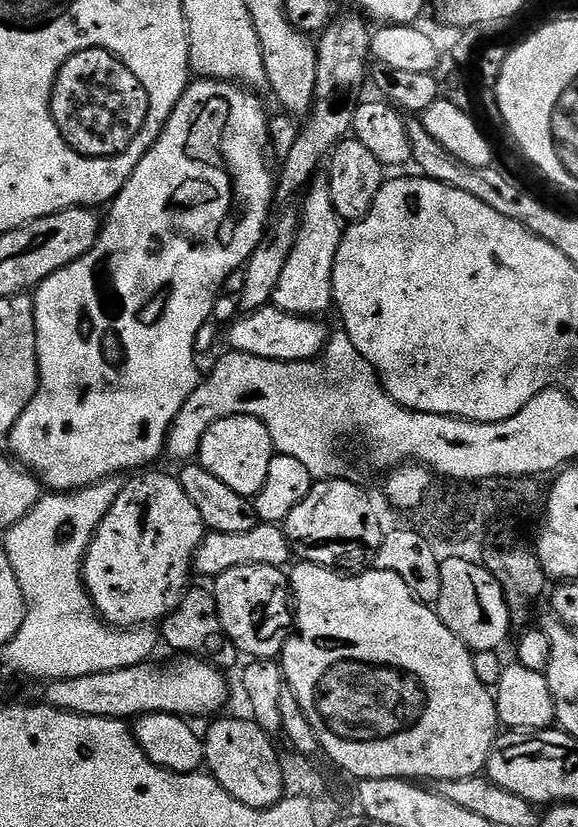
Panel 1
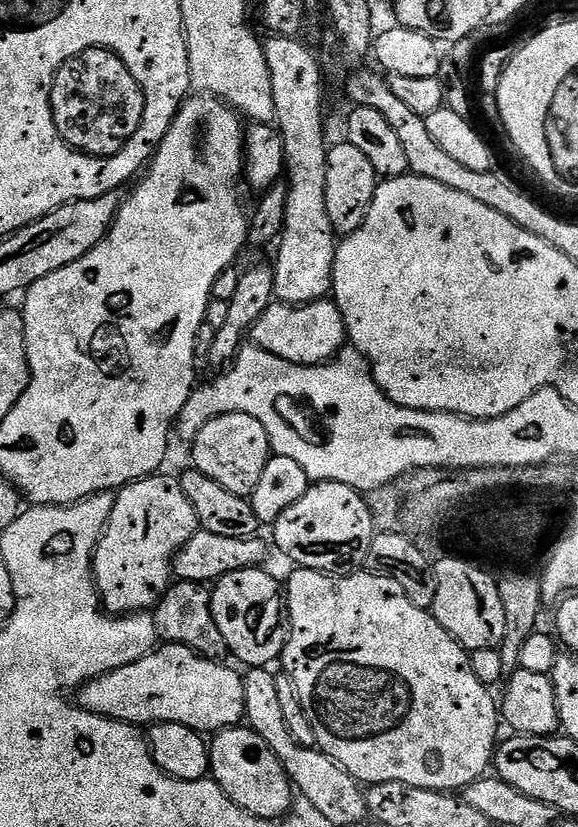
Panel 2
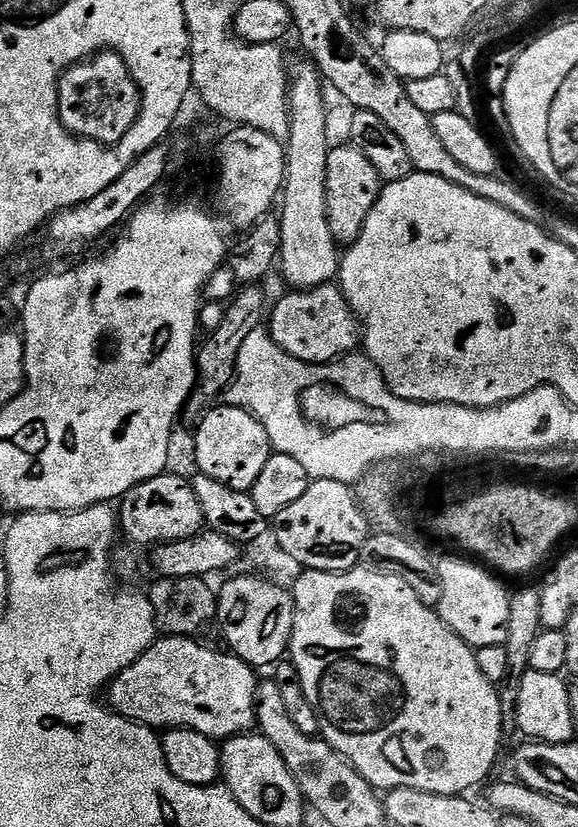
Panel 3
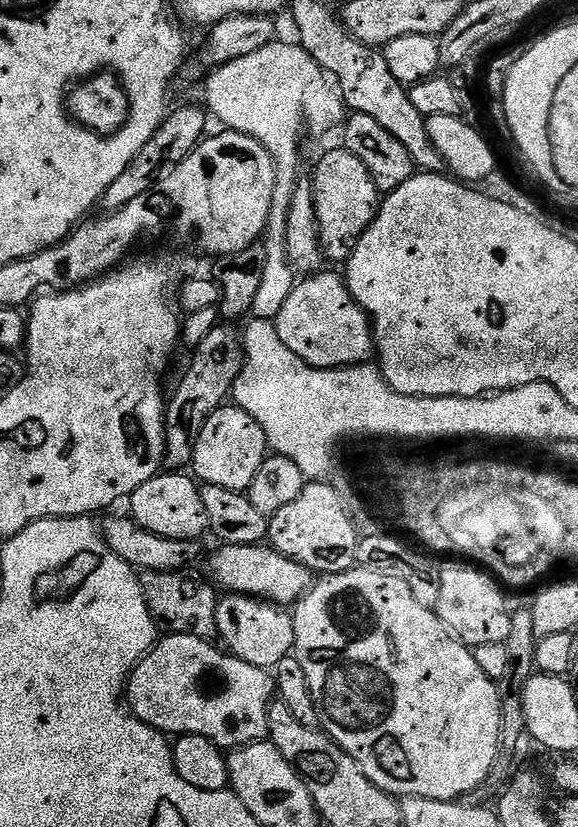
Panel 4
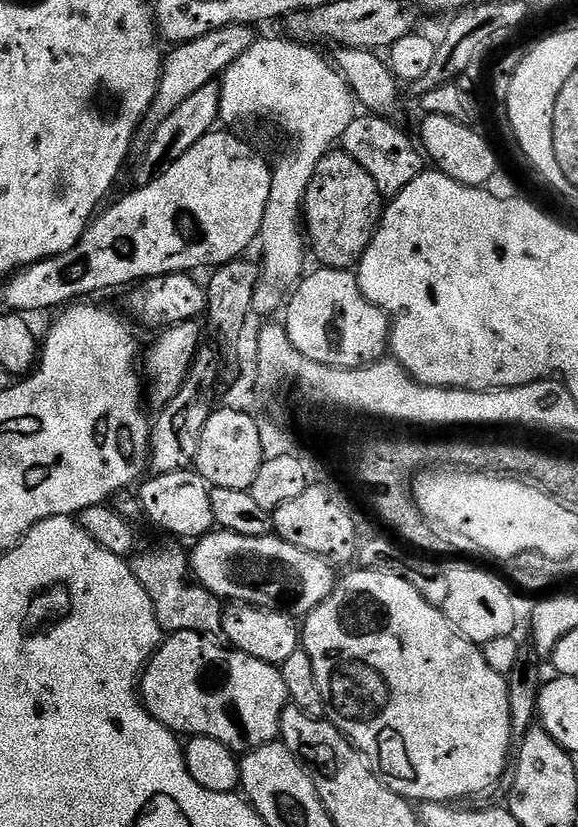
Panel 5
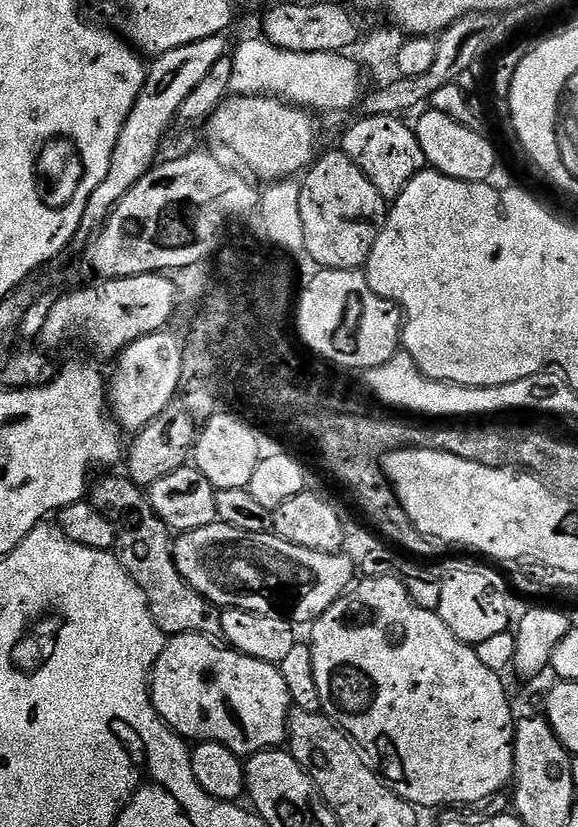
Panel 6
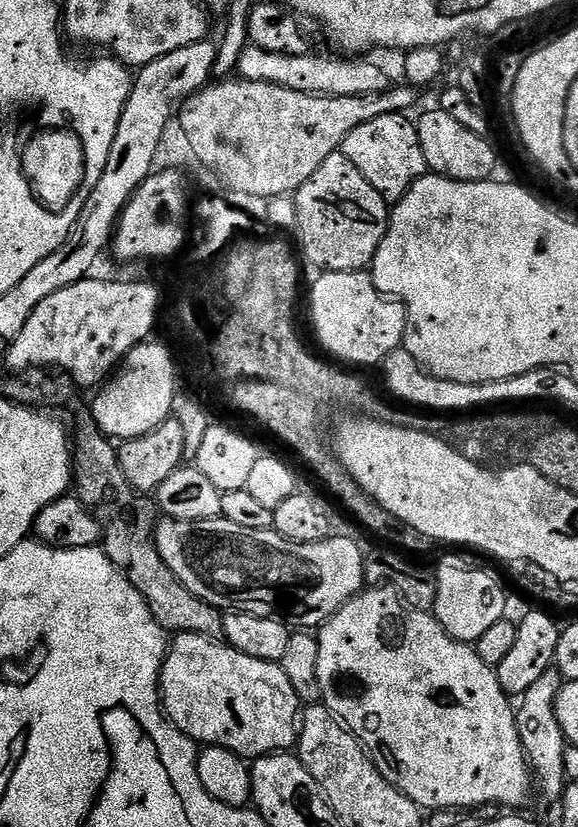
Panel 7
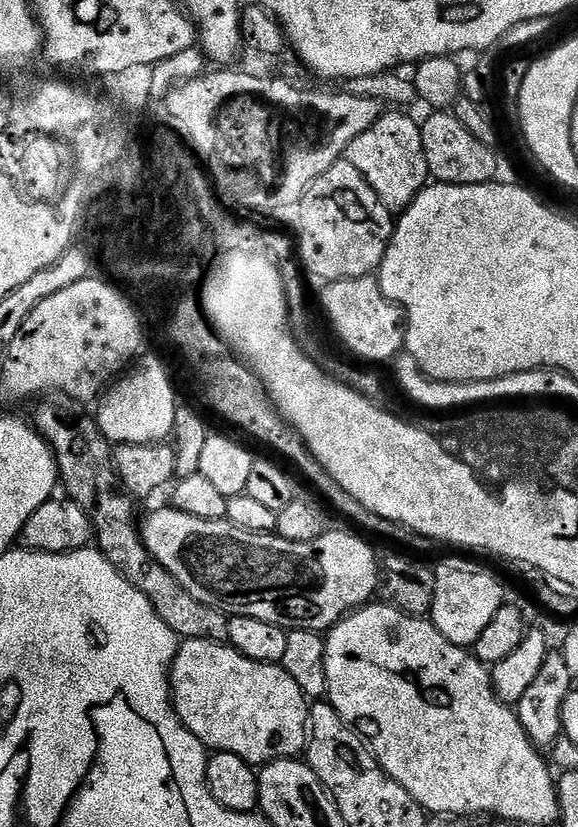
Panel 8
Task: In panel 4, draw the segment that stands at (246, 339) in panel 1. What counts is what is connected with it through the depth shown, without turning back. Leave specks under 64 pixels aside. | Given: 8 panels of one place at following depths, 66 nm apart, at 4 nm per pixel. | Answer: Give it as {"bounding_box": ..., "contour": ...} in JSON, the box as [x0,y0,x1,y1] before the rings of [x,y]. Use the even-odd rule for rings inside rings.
{"bounding_box":[274,270,373,368],"contour":[[[321,270],[301,279],[290,298],[286,298],[286,306],[282,306],[274,323],[278,330],[278,338],[286,342],[288,349],[315,368],[351,368],[353,364],[362,364],[373,359],[372,321],[364,307],[350,294],[347,279],[341,273],[339,276],[336,272]]]}

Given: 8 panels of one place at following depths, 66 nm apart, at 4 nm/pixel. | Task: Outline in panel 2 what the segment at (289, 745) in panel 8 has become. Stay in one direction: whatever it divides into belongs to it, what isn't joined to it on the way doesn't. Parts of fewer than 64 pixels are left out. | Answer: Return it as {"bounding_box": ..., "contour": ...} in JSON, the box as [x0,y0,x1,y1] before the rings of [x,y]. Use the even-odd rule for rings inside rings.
{"bounding_box":[79,643,245,734],"contour":[[[161,643],[138,662],[110,670],[79,689],[79,707],[95,716],[137,726],[177,724],[201,734],[237,727],[245,719],[244,678],[219,659],[201,656],[181,644]]]}

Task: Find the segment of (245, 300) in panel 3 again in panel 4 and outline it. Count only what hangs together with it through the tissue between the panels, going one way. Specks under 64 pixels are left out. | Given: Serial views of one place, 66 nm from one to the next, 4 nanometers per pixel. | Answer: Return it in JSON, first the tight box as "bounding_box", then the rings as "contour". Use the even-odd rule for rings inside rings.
{"bounding_box":[164,322,244,470],"contour":[[[232,322],[217,323],[216,328],[210,330],[210,334],[206,334],[206,338],[202,338],[202,342],[198,342],[191,349],[192,361],[189,362],[188,369],[185,370],[184,377],[181,378],[180,385],[176,388],[176,393],[173,396],[171,393],[164,414],[164,459],[167,467],[172,467],[169,469],[184,470],[191,465],[202,426],[206,426],[208,419],[232,395],[232,387],[244,365],[242,332],[239,327],[237,329],[235,327],[237,325]]]}

